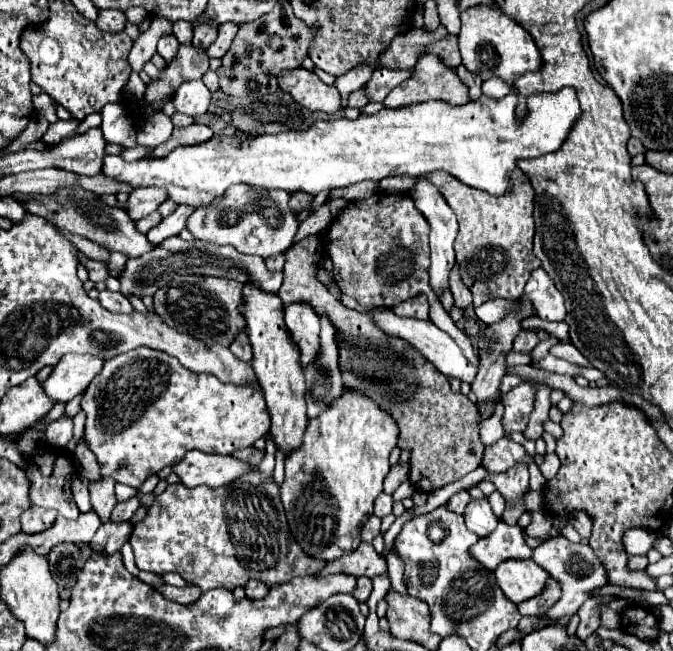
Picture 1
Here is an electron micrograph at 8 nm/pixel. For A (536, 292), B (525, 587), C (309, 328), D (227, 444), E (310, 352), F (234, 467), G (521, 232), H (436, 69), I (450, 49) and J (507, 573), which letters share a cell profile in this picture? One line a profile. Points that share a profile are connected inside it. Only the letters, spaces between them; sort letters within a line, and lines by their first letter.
A
B J
C E
D
F
G
H
I

